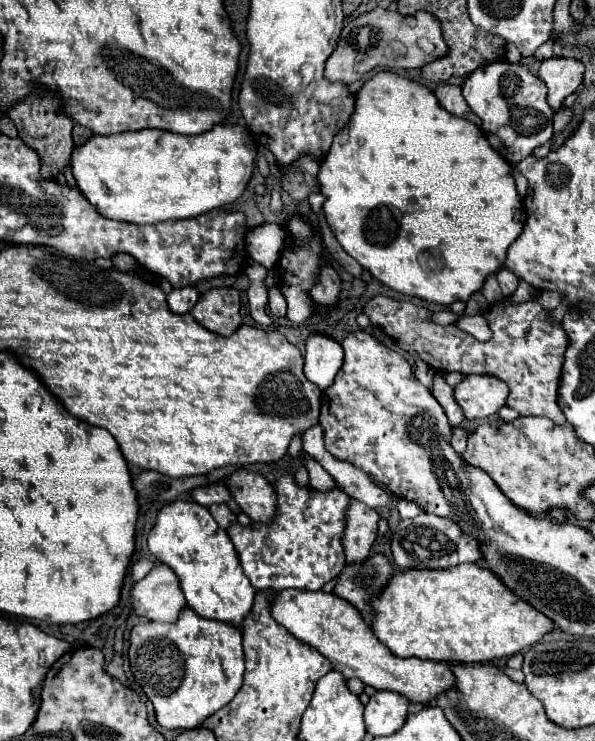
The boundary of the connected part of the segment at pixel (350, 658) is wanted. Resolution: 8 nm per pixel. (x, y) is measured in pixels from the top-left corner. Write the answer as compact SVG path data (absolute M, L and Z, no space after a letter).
M274 591L270 601L270 615L284 625L296 639L318 649L336 671L340 671L346 679L358 677L366 685L374 689L388 689L400 695L406 695L412 703L428 703L438 693L444 693L454 685L454 675L450 671L450 663L424 661L424 659L400 659L386 645L378 641L378 637L370 631L370 625L360 617L360 613L346 603L344 599L324 593L324 591Z

